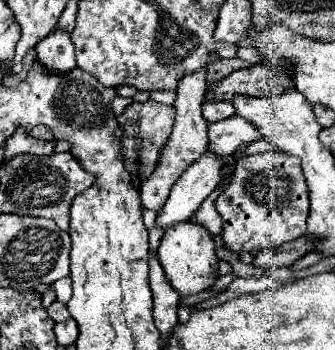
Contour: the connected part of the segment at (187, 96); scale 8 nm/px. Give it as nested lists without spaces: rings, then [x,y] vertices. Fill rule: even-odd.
[[[211,54],[207,64],[201,66],[197,72],[193,74],[187,74],[179,86],[177,86],[177,102],[173,104],[175,110],[177,110],[177,118],[175,118],[175,126],[173,126],[173,132],[169,136],[169,142],[165,144],[163,148],[163,156],[159,158],[159,166],[155,168],[155,172],[147,178],[147,182],[141,186],[141,204],[143,208],[147,210],[153,210],[153,212],[159,212],[165,204],[165,198],[169,196],[169,190],[171,186],[177,182],[177,178],[185,172],[185,168],[195,162],[207,148],[209,144],[209,138],[207,138],[207,132],[209,132],[209,122],[203,118],[201,114],[201,104],[203,104],[203,96],[205,96],[205,74],[207,74],[207,68],[211,64],[215,64],[217,60],[221,60],[217,54]]]

